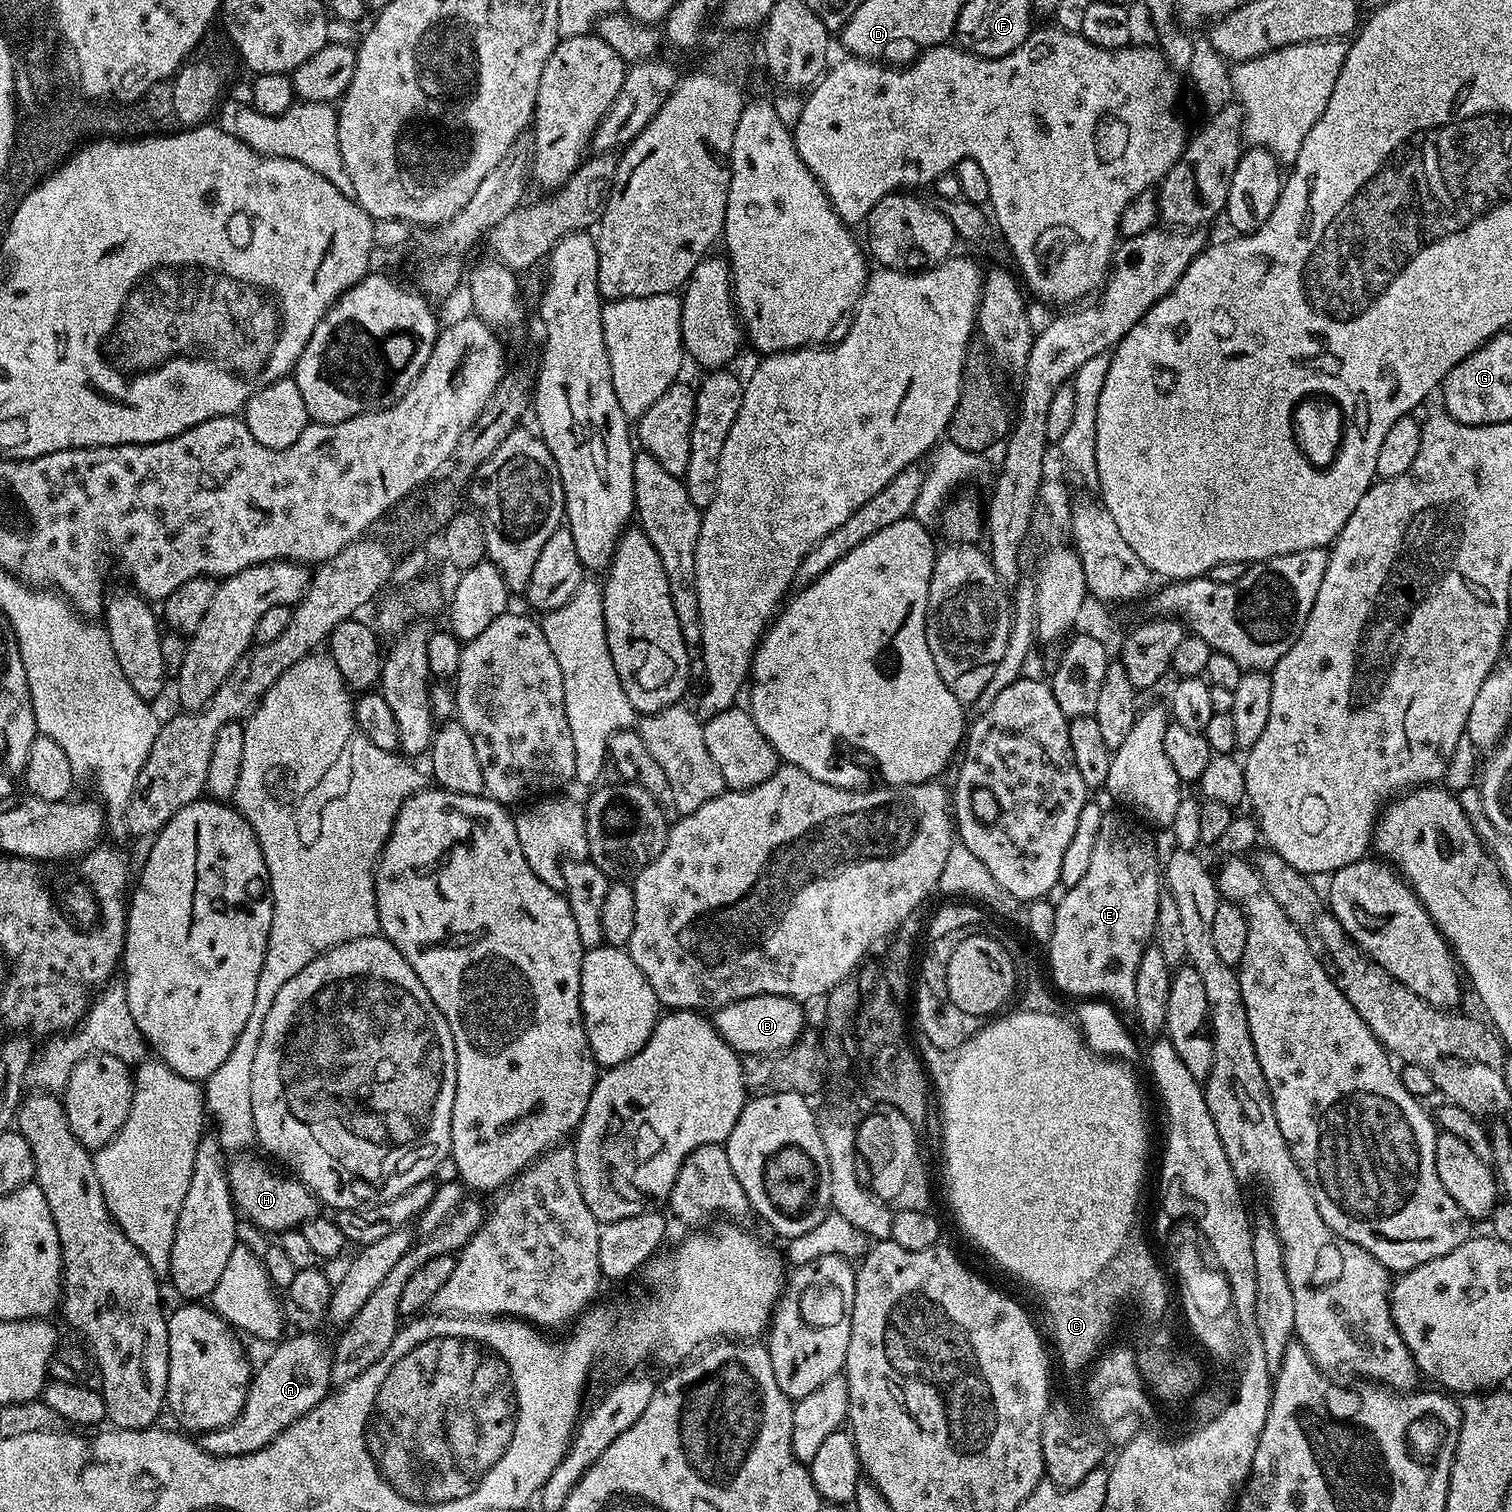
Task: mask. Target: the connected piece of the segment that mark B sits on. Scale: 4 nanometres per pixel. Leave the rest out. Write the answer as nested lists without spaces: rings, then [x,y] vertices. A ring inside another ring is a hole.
[[[762,994],[754,998],[742,998],[738,1002],[730,1002],[724,1008],[715,1009],[711,1021],[720,1037],[738,1054],[768,1056],[771,1052],[781,1052],[800,1039],[806,1028],[804,1012],[800,1008],[803,1008],[801,1001]]]

